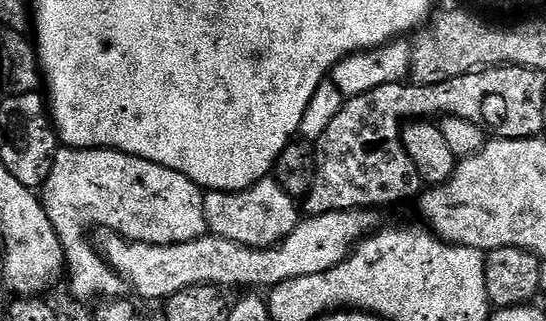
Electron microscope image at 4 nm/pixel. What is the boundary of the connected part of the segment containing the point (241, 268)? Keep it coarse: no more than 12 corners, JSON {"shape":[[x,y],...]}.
{"shape":[[310,215],[276,247],[216,237],[134,243],[105,262],[145,299],[188,287],[272,289],[335,269],[378,226]]}

